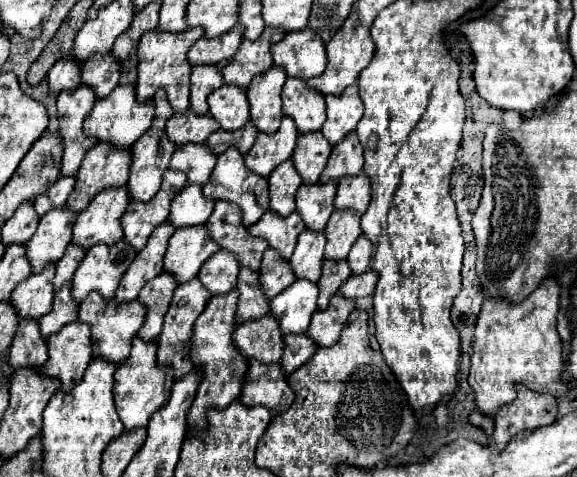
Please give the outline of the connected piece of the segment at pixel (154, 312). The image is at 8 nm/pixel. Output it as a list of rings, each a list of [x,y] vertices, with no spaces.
[[[160,273],[152,281],[148,281],[148,285],[144,285],[144,289],[138,295],[138,301],[146,307],[146,319],[136,335],[138,339],[142,341],[158,339],[162,329],[162,317],[168,311],[174,289],[176,289],[176,283],[172,281],[172,277],[168,277],[168,273]]]

